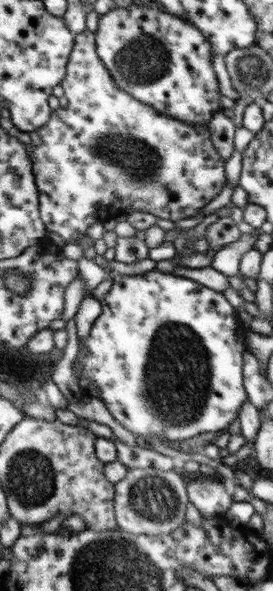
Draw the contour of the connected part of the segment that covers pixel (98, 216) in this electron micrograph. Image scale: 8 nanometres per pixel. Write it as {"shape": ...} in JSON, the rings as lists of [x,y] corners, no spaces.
{"shape":[[[85,29],[76,34],[74,52],[66,66],[66,77],[61,81],[68,105],[53,111],[45,127],[30,132],[33,173],[39,187],[43,222],[67,243],[75,243],[96,222],[108,225],[115,217],[128,216],[133,211],[152,213],[159,220],[173,223],[193,218],[223,191],[225,167],[211,141],[210,129],[191,126],[159,112],[115,85],[110,75],[97,55],[94,33]]]}

